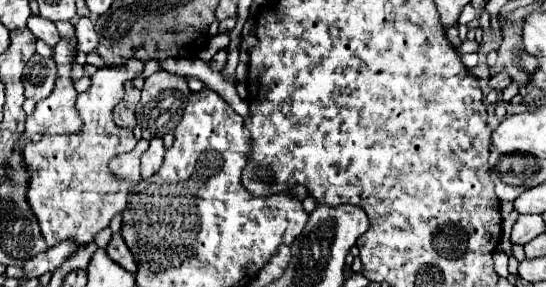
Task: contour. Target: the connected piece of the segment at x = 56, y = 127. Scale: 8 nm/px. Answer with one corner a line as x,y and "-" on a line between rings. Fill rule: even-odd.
60,40
54,46
52,58
54,58
54,62
58,66
58,74
60,74
60,78
56,78
56,90
52,90
52,94
48,98
44,98
44,102
38,102
34,114
28,116
26,130
20,138
20,148
24,148
30,140
34,140
34,134
74,134
74,132
82,130
82,122
80,122
78,110
76,110
78,92
76,92
74,82
72,82
72,62
76,58
76,50
70,48
68,40

